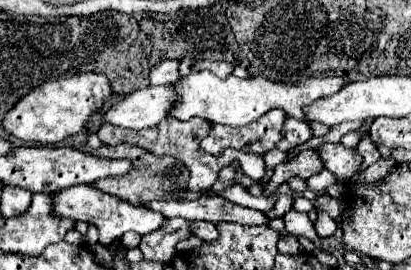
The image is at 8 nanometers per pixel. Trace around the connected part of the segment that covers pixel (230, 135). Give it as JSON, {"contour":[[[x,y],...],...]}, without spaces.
{"contour":[[[271,110],[247,126],[213,126],[211,134],[201,142],[201,146],[211,154],[221,154],[225,148],[253,150],[255,154],[265,154],[279,142],[283,120],[283,110]]]}

